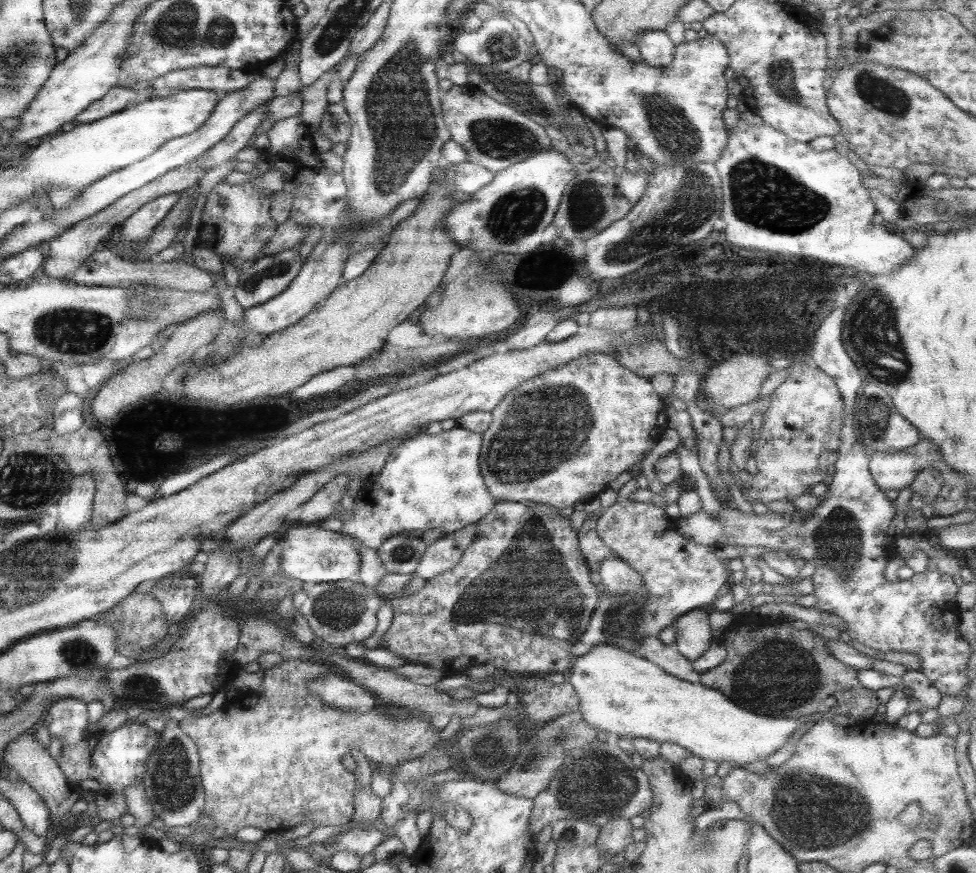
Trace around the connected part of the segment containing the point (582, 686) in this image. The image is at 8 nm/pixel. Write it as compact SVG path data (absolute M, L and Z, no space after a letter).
M597 644L589 652L583 653L583 656L574 657L565 678L579 700L577 712L587 727L629 740L645 738L659 744L675 744L703 762L732 762L741 767L745 763L765 761L766 757L786 744L788 736L799 729L801 722L807 721L806 718L785 720L758 716L732 704L727 697L714 689L678 680L642 656L615 648L611 644Z

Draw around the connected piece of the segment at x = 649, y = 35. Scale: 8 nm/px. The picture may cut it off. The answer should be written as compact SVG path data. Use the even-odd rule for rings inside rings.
M645 30L641 32L633 44L637 46L640 60L651 68L667 68L673 56L673 43L664 30Z

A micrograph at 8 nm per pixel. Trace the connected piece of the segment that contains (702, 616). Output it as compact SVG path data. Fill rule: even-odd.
M699 609L681 614L673 625L676 651L687 660L699 658L713 640L707 614Z

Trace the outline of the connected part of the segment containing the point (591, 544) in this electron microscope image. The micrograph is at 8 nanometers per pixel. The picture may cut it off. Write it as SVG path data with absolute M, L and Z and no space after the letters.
M600 511L588 513L583 526L576 532L577 546L581 556L585 558L585 564L589 567L592 564L615 554L601 542L599 535L595 532L595 522L600 515Z

